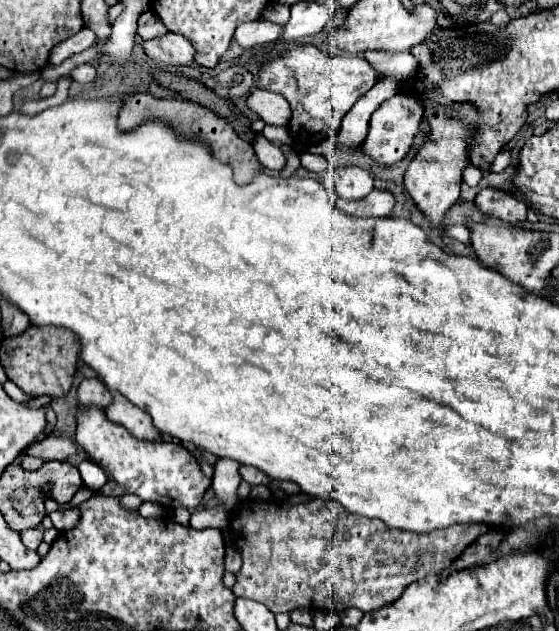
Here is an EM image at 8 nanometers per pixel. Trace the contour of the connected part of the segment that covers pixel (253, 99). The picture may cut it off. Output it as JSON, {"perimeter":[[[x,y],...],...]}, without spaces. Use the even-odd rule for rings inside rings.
{"perimeter":[[[254,88],[246,96],[246,104],[252,112],[256,112],[266,124],[272,126],[288,126],[290,120],[290,106],[284,100],[284,96]]]}

